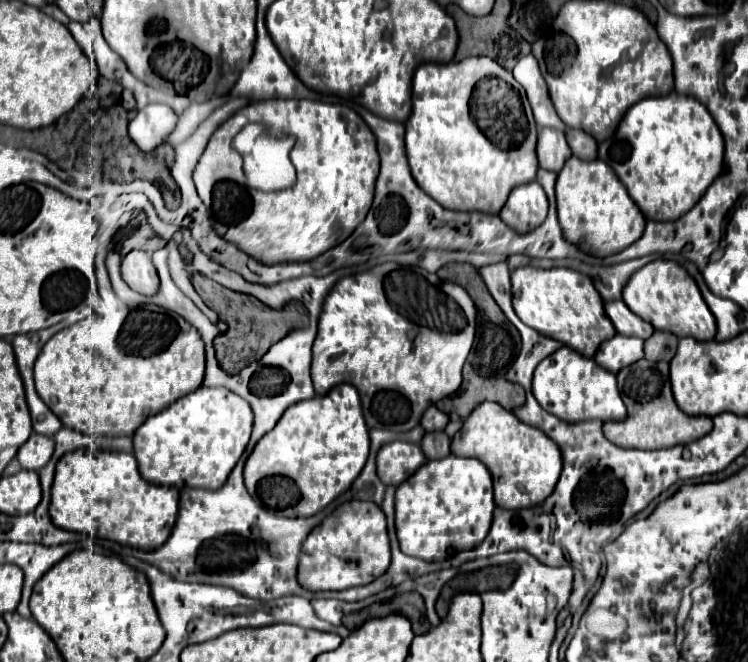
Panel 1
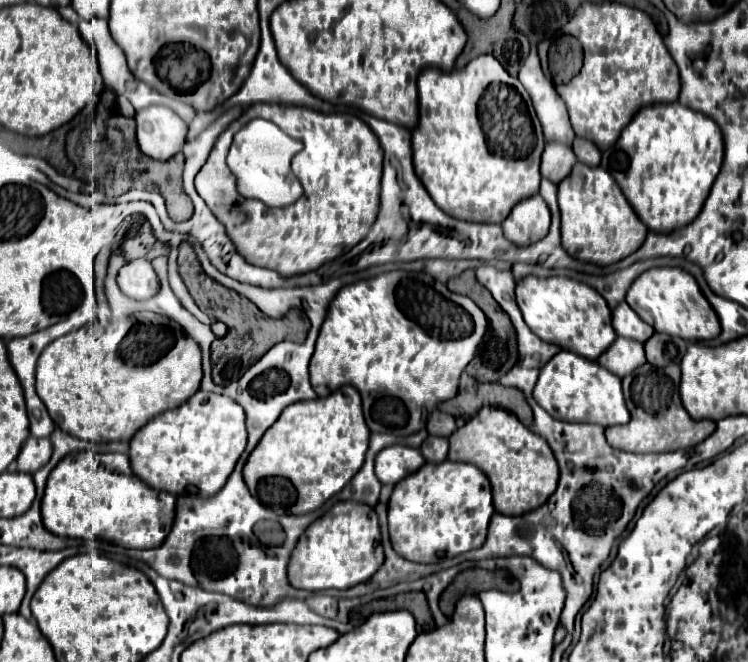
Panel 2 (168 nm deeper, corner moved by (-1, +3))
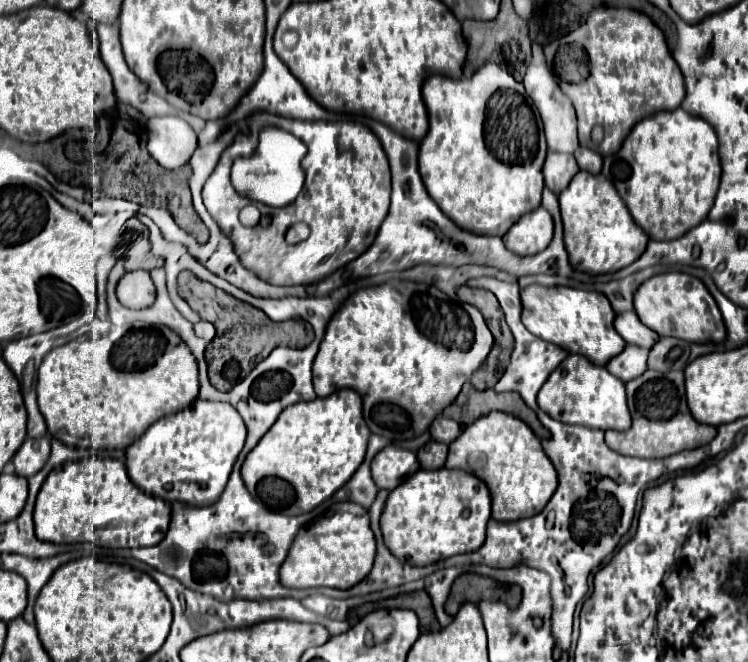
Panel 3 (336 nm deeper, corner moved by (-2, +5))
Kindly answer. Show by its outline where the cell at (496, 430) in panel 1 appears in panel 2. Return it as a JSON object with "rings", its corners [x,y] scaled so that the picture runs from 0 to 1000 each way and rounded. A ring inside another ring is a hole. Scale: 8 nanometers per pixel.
{"rings":[[[646,613],[619,647],[600,659],[600,692],[635,701],[648,710],[659,734],[662,770],[678,779],[697,779],[731,758],[747,725],[747,704],[739,680],[723,659],[699,644],[689,625]]]}

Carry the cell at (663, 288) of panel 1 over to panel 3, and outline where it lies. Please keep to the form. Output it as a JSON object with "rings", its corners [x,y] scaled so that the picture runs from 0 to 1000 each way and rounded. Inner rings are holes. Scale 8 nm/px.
{"rings":[[[888,411],[864,423],[848,444],[848,468],[858,489],[882,508],[898,508],[901,502],[901,508],[930,520],[971,514],[971,495],[955,450],[933,420],[914,411]]]}

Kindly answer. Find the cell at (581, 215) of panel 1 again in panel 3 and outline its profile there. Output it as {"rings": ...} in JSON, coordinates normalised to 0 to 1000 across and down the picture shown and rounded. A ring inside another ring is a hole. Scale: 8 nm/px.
{"rings":[[[773,260],[759,284],[746,296],[751,335],[754,335],[754,369],[762,387],[762,399],[773,411],[783,414],[816,414],[842,402],[866,369],[866,353],[845,332],[837,308],[826,296],[824,284],[805,263],[794,266]]]}

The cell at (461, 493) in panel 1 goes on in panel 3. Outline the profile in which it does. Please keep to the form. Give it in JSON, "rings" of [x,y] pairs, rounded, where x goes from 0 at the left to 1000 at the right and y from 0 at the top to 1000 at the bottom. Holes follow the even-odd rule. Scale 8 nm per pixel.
{"rings":[[[559,710],[521,743],[513,767],[508,801],[516,828],[532,846],[564,855],[644,825],[655,782],[655,743],[642,722],[620,710]]]}

